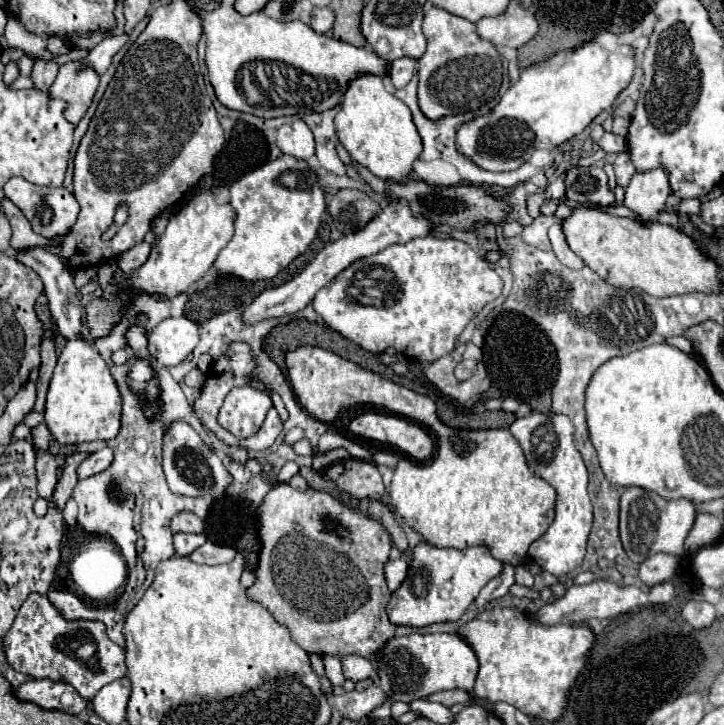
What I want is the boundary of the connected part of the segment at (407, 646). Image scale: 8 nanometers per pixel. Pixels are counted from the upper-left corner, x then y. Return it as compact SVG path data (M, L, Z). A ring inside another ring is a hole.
M436 633L436 635L404 635L392 637L382 651L378 651L374 661L380 689L394 701L416 701L430 697L438 691L472 691L476 673L478 673L478 659L474 651L460 639L456 633Z

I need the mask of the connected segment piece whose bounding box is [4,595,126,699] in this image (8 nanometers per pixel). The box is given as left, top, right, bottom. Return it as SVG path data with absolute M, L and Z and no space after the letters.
M30 595L18 611L6 639L4 653L8 663L34 679L60 681L60 667L66 667L64 681L68 681L84 699L94 695L108 683L126 675L124 651L106 637L106 629L98 621L64 621L48 597Z

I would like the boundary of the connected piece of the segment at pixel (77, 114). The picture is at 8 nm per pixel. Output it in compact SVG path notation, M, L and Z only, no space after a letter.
M70 61L60 67L58 77L50 87L50 97L58 97L68 103L64 115L76 125L88 111L98 83L100 75L92 65L84 61Z

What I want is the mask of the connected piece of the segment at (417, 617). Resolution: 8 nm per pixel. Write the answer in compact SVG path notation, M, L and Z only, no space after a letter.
M420 541L412 549L412 561L404 583L388 601L388 617L394 625L426 627L442 621L458 621L476 601L480 589L502 571L502 561L494 559L486 545L458 549L440 549Z

